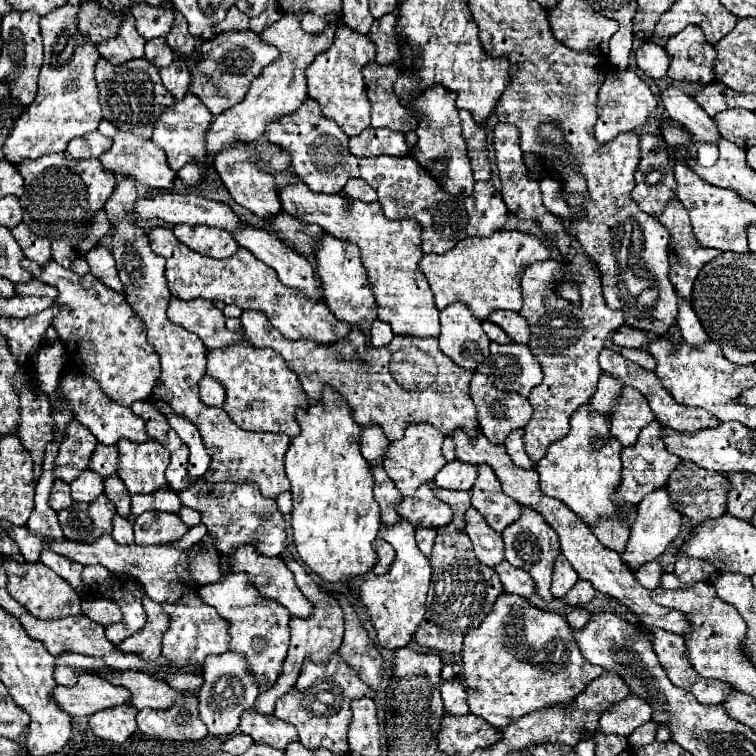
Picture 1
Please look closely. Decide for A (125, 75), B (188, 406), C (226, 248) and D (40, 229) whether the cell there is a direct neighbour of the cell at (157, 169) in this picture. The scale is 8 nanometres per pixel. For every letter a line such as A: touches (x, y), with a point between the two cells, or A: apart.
A: touches (134, 134)
B: touches (130, 179)
C: apart
D: touches (107, 170)

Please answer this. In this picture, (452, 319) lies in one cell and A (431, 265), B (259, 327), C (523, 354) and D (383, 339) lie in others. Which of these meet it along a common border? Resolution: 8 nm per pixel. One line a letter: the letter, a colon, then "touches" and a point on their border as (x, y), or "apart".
A: touches (466, 305)
B: touches (450, 357)
C: touches (485, 357)
D: apart

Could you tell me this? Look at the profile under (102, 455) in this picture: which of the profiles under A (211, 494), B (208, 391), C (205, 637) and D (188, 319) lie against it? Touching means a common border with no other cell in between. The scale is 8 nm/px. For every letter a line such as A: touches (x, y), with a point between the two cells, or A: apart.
A: apart
B: apart
C: apart
D: apart

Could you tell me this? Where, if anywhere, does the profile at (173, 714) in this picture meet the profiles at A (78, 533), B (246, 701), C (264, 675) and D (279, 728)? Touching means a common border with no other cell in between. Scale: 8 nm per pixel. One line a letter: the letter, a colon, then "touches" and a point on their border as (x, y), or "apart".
A: apart
B: touches (199, 715)
C: apart
D: apart

